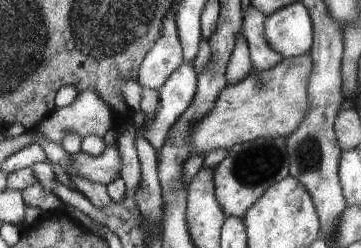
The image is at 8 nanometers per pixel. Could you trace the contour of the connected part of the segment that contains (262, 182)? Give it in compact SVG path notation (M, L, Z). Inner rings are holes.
M259 137L244 143L235 143L229 149L225 159L216 164L214 168L215 192L217 193L222 211L229 217L244 217L254 202L263 196L264 192L273 187L274 184L281 183L290 175L290 151L285 137Z

